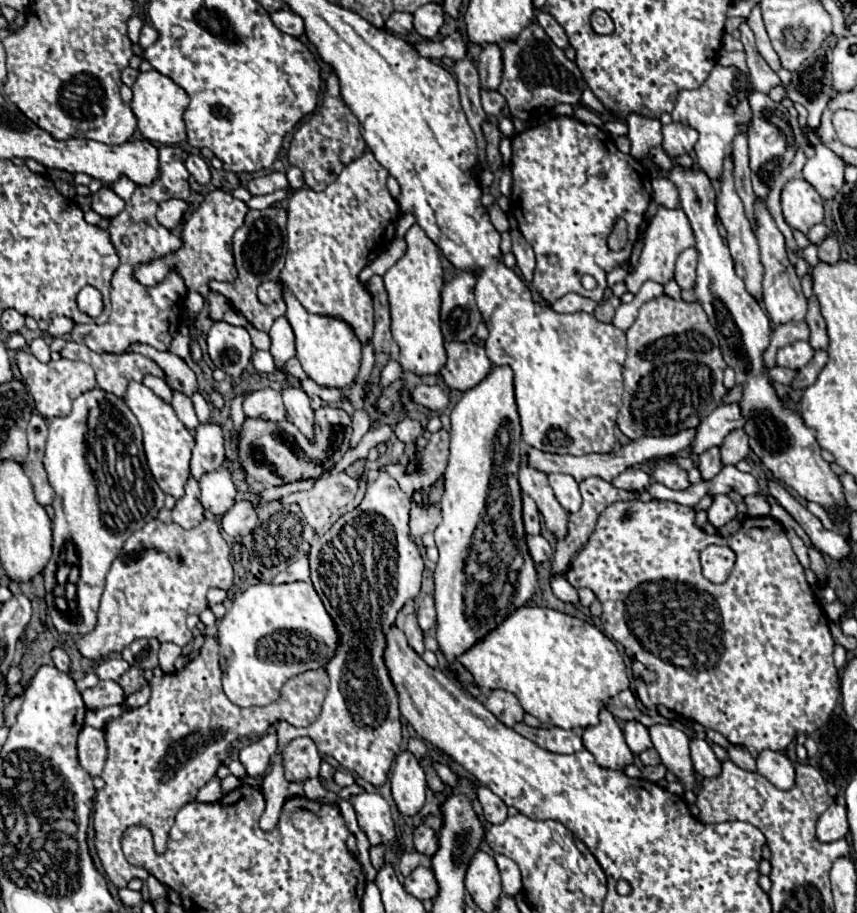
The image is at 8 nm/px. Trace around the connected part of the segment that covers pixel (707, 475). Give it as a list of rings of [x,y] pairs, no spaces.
[[[712,447],[706,449],[700,457],[698,457],[698,469],[702,473],[704,479],[712,479],[716,473],[720,473],[722,469],[722,461],[720,461],[720,447]]]

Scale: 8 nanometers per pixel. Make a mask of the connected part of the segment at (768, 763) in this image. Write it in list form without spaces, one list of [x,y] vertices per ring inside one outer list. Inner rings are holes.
[[[764,749],[756,757],[758,773],[764,775],[768,781],[772,781],[780,789],[790,789],[794,785],[794,767],[788,757],[784,757],[778,751]]]

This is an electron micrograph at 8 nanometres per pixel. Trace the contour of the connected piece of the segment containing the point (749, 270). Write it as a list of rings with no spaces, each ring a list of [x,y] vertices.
[[[730,157],[724,159],[724,171],[722,171],[722,189],[720,189],[720,197],[718,197],[718,217],[722,221],[722,225],[728,231],[728,249],[736,261],[736,273],[742,277],[742,281],[746,283],[748,293],[752,293],[756,299],[762,295],[762,275],[764,275],[764,267],[760,263],[760,253],[758,253],[758,241],[756,235],[750,227],[750,221],[744,213],[744,205],[736,193],[734,187],[734,163]]]

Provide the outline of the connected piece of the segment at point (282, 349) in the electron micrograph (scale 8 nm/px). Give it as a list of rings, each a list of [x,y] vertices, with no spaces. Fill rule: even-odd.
[[[278,317],[270,329],[270,337],[272,337],[272,347],[270,353],[274,355],[276,365],[284,365],[290,357],[296,355],[296,347],[294,347],[294,331],[288,323],[286,317]]]

